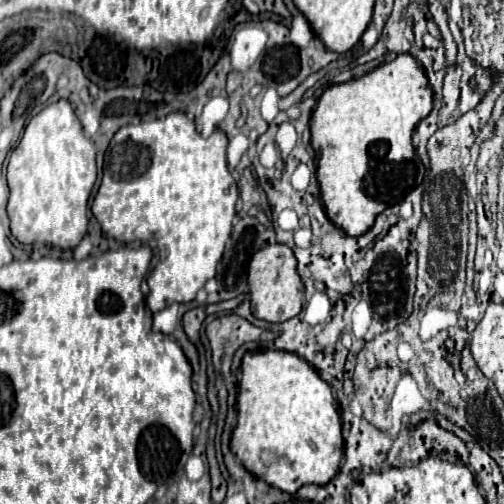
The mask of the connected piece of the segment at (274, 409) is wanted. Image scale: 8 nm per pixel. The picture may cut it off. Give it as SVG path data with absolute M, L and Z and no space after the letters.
M274 349L244 353L240 373L242 377L238 381L238 397L236 397L238 423L230 437L232 453L242 461L242 465L252 475L284 493L296 493L302 485L308 483L326 485L340 469L342 447L344 447L342 421L334 405L330 385L322 381L316 369L310 367L302 357Z

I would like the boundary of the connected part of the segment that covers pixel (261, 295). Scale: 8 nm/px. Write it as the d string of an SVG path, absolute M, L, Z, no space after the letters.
M280 243L266 245L252 257L252 263L248 267L248 285L250 285L252 313L258 319L264 319L270 323L282 323L290 317L296 317L302 311L304 285L296 271L296 257L292 249L286 245L280 245Z

